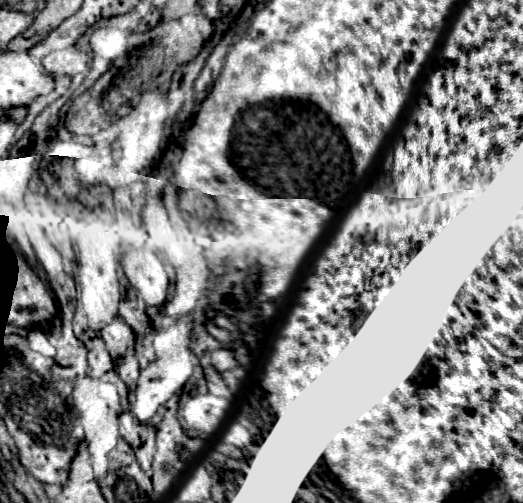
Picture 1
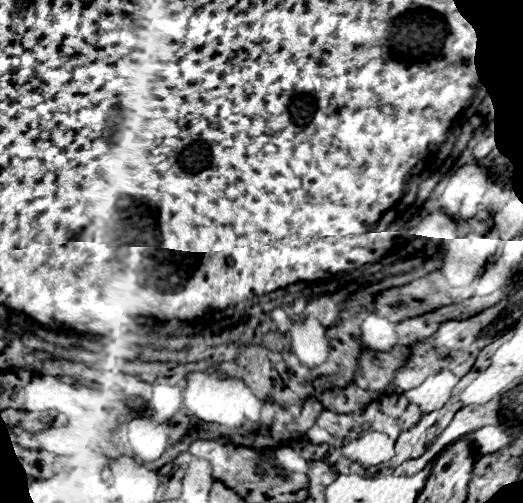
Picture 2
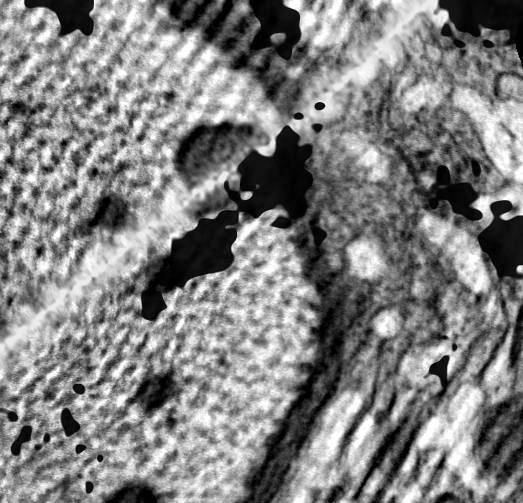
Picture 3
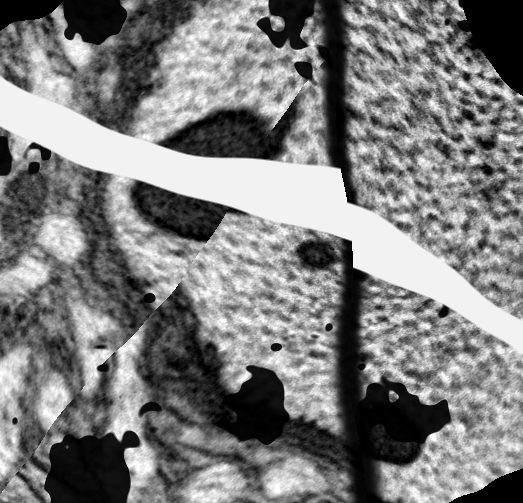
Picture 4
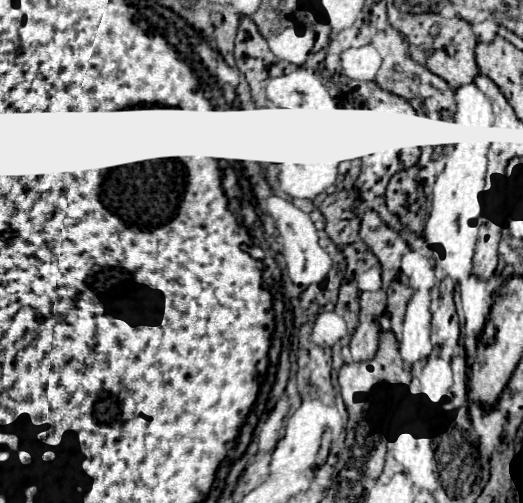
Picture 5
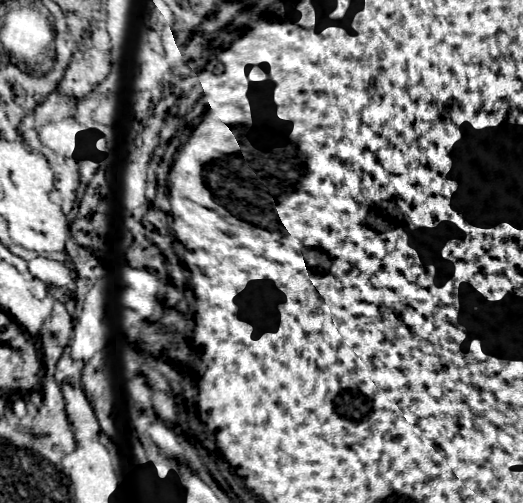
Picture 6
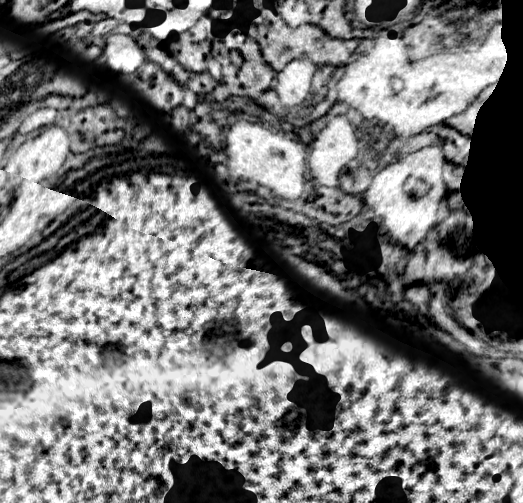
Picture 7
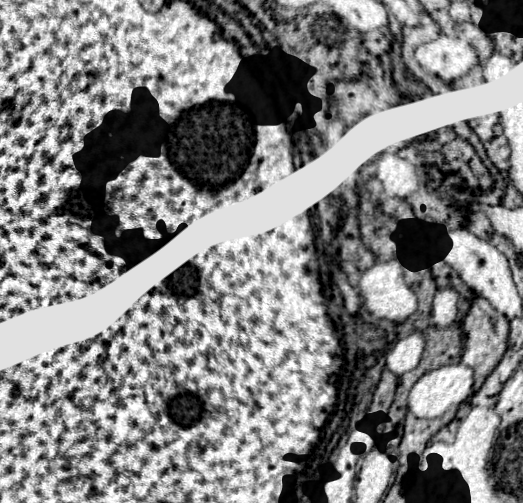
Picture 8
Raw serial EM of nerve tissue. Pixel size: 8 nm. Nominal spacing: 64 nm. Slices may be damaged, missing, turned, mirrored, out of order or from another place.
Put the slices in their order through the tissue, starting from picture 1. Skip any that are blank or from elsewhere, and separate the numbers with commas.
1, 4, 6, 8, 3, 2, 7, 5

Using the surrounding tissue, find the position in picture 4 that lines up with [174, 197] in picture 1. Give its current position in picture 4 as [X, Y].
[88, 277]

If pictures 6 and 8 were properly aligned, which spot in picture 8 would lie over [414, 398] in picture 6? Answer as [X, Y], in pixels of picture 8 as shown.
[113, 433]

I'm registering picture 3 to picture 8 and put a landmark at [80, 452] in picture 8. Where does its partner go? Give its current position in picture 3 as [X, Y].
[60, 439]

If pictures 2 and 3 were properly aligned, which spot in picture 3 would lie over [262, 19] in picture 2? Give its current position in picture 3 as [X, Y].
[46, 410]

